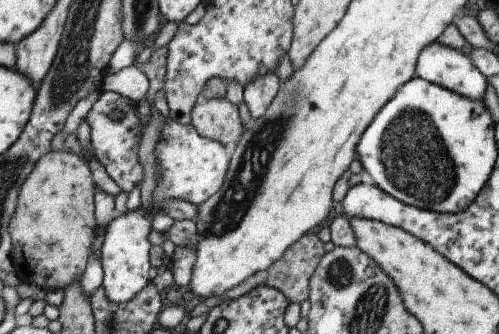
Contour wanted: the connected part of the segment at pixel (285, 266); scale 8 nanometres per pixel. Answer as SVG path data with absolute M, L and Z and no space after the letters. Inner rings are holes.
M305 234L301 239L298 239L294 245L288 247L277 263L272 263L268 269L254 273L244 280L240 285L232 287L230 291L224 291L222 297L227 297L227 300L236 299L251 290L254 287L272 287L278 293L282 293L282 297L290 304L291 302L300 303L308 298L309 280L318 265L318 261L325 255L323 244L316 234Z

